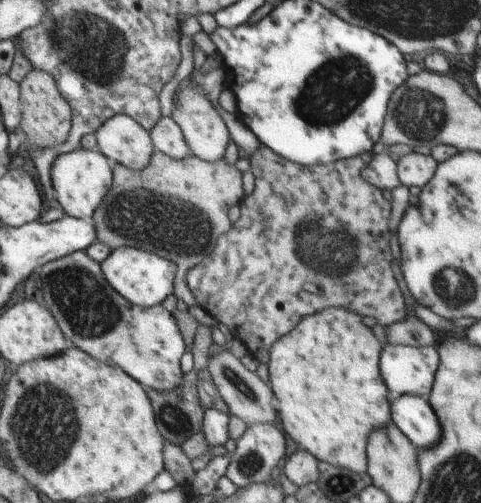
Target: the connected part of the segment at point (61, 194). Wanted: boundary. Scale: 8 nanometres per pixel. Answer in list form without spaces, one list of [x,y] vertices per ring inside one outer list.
[[[81,146],[57,155],[50,168],[50,177],[58,206],[70,217],[91,218],[110,191],[113,165],[100,150],[83,149]]]

